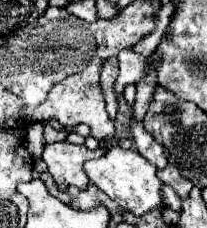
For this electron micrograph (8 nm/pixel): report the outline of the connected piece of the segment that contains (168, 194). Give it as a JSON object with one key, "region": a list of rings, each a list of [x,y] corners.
{"region":[[[163,185],[163,201],[165,207],[171,207],[173,211],[181,211],[181,197],[169,185]]]}

